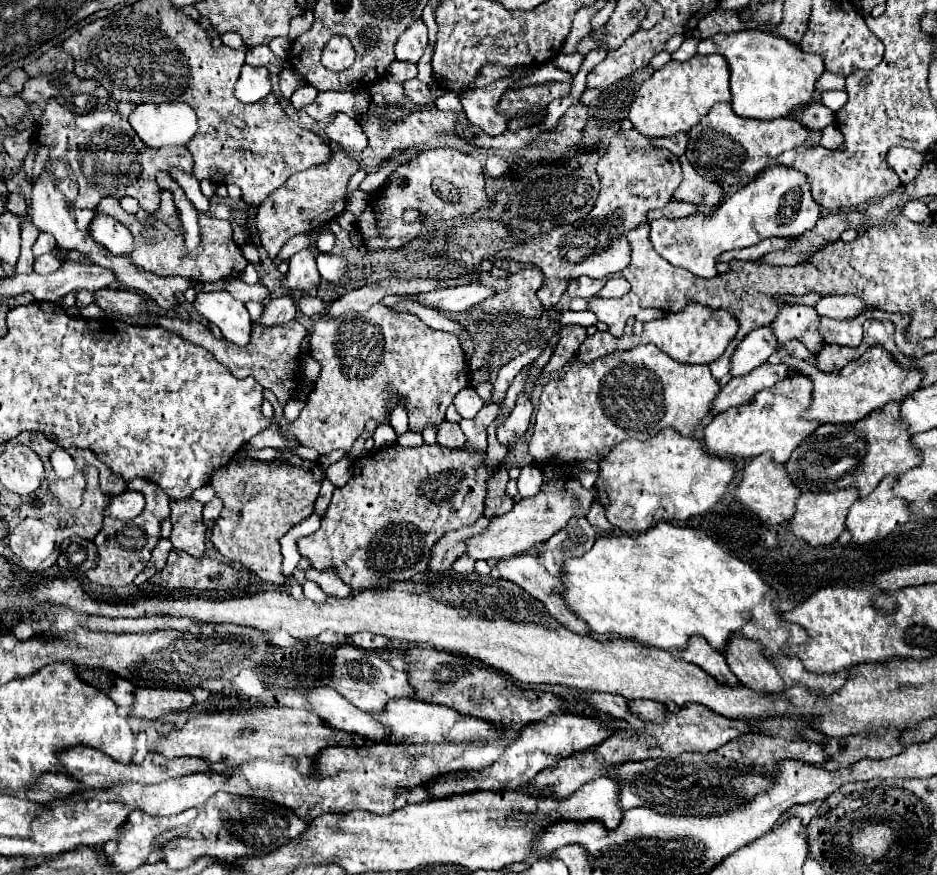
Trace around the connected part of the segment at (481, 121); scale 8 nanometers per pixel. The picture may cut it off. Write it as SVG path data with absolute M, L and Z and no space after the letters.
M522 70L514 78L504 78L482 90L464 90L460 94L460 100L464 106L466 118L472 120L472 124L478 126L488 136L502 134L506 130L508 122L506 122L506 118L500 118L500 114L496 114L496 104L512 82L516 82L518 78L528 76L528 74L530 74L530 70Z

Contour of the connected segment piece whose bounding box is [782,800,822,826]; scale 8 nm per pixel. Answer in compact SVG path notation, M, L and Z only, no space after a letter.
M816 800L816 802L810 802L810 804L798 804L798 806L792 806L790 810L782 815L782 819L786 820L792 817L802 818L802 822L804 822L804 826L816 816L816 810L818 810L818 806L820 806L822 802L820 800Z

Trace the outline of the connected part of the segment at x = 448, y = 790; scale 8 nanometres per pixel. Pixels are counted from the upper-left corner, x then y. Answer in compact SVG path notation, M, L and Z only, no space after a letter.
M572 714L548 716L544 722L536 726L526 726L524 734L520 732L520 736L510 744L510 748L492 766L486 766L482 770L458 770L458 772L440 776L438 780L430 784L432 788L428 786L428 794L432 798L446 798L446 796L470 794L478 790L490 790L490 792L514 790L516 786L530 782L540 770L558 766L560 760L572 756L574 752L594 750L608 736L610 736L610 730L604 730L598 718L582 718L582 716L572 716Z

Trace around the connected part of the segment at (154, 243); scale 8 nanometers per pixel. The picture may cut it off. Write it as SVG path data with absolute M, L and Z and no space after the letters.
M102 198L102 202L96 206L96 212L108 214L128 226L128 230L134 234L134 238L142 244L142 248L132 254L132 262L148 272L160 274L160 276L182 276L194 282L216 282L228 276L238 276L246 268L246 258L242 256L238 244L232 238L232 226L228 220L218 220L218 218L206 218L202 214L202 242L194 252L188 252L184 246L184 236L172 232L164 222L154 220L154 224L140 224L136 216L124 212L120 208L120 202L114 198Z

